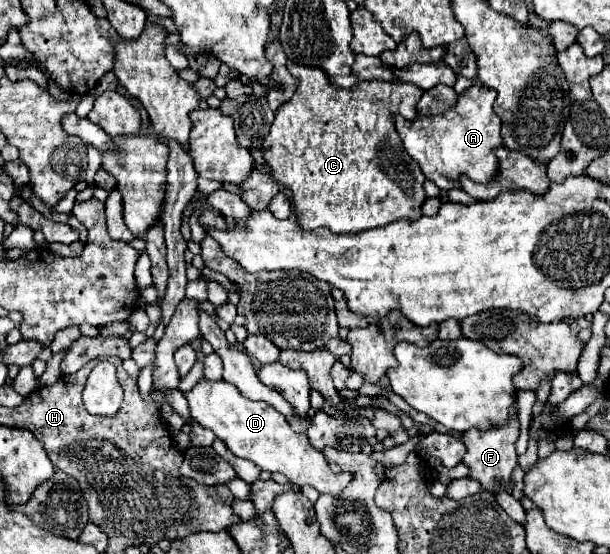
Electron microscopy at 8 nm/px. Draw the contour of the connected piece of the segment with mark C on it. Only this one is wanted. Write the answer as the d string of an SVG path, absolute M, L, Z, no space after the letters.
M288 63L288 71L300 79L300 85L292 99L278 109L270 133L262 141L262 155L272 169L272 177L292 191L296 223L302 229L326 227L332 233L360 233L398 219L420 219L422 205L428 199L422 187L426 177L406 155L394 127L394 115L414 121L422 89L400 81L360 81L352 89L334 89L322 69Z

